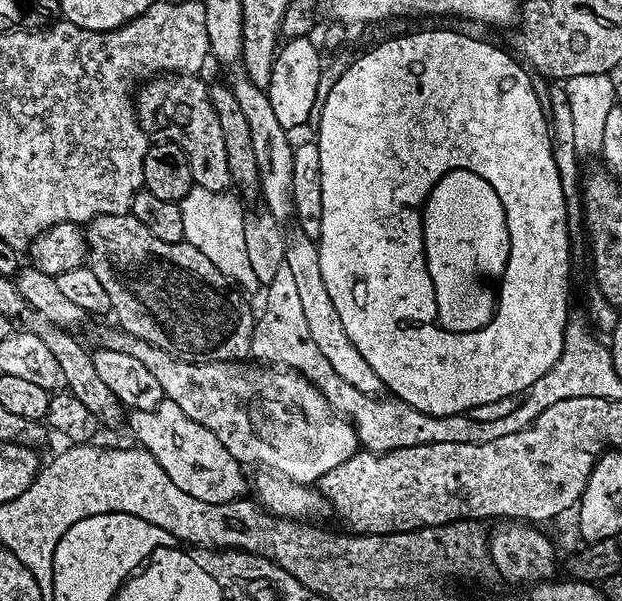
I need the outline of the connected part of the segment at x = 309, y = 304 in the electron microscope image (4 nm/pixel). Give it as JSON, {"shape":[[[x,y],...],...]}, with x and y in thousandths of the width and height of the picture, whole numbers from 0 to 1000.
{"shape":[[[481,383],[469,388],[468,396],[458,401],[458,436],[468,443],[468,458],[474,468],[474,478],[481,489],[487,524],[494,534],[494,556],[500,556],[500,569],[513,576],[519,596],[532,602],[532,616],[540,631],[563,639],[580,659],[605,661],[606,651],[614,651],[616,641],[609,622],[590,609],[584,589],[571,582],[564,562],[558,562],[558,549],[551,549],[551,534],[545,531],[545,521],[539,517],[539,502],[532,502],[532,489],[526,489],[526,476],[519,471],[519,456],[513,449],[513,416],[508,399],[495,399]]]}

